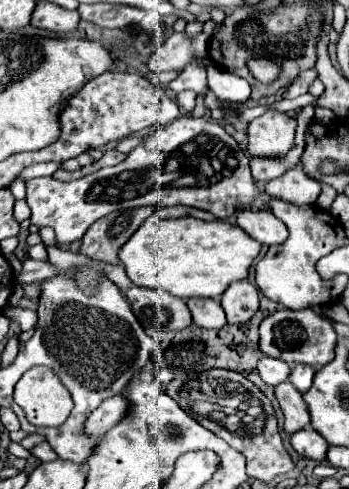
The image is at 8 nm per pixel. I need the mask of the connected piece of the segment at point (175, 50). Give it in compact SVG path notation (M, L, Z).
M185 31L175 33L151 55L149 67L155 73L183 69L195 57L199 57L199 59L207 57L207 47L209 47L209 37L205 33L197 33L193 37L187 35Z

